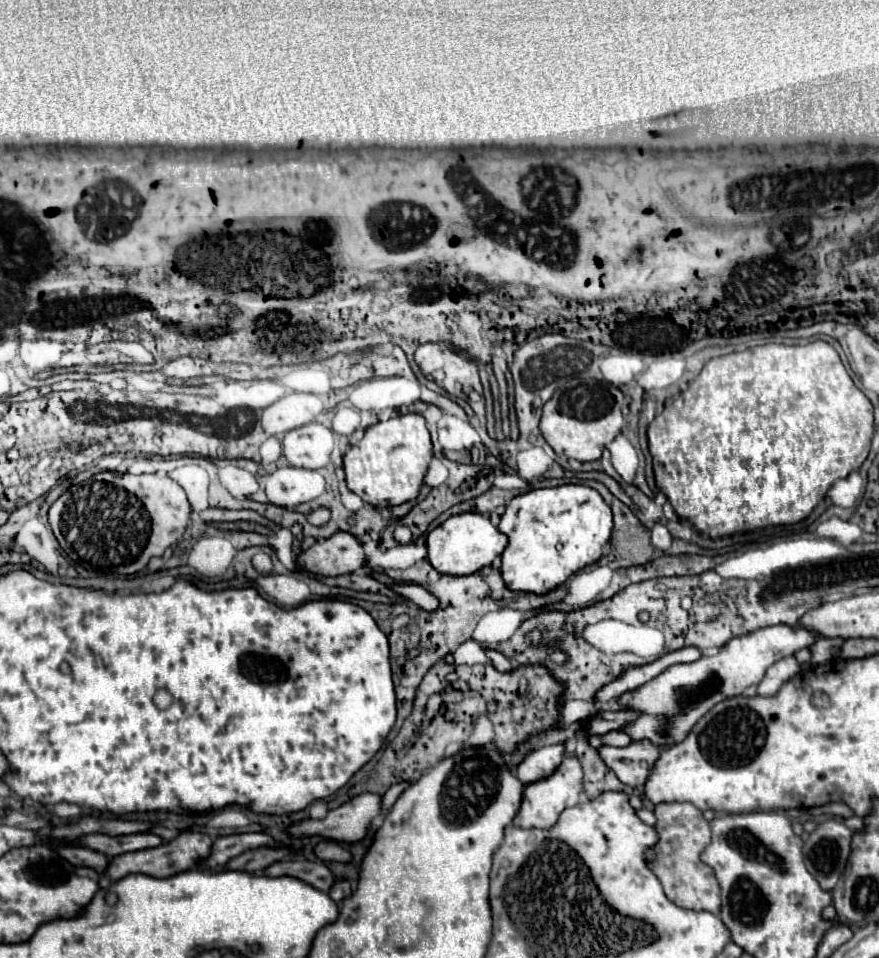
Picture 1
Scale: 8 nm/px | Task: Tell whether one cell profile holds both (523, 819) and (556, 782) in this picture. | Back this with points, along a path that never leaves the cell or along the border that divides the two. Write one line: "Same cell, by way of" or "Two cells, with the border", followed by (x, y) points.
Same cell, by way of (525, 819)

